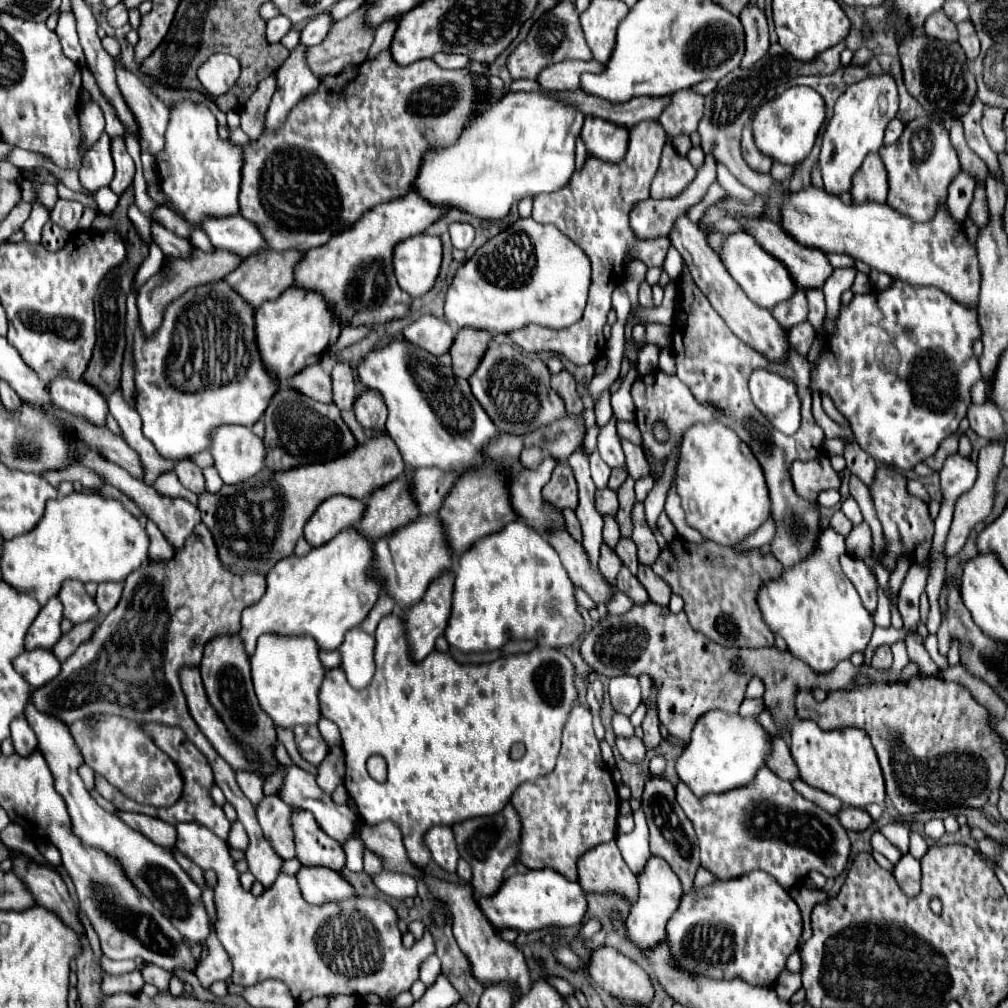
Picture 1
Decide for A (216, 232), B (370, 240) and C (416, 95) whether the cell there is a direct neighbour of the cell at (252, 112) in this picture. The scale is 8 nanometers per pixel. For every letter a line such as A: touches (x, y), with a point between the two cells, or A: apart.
A: apart
B: apart
C: touches (258, 137)

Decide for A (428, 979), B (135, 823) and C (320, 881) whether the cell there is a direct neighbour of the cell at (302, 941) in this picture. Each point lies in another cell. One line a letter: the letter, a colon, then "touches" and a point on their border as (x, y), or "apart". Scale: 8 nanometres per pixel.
A: touches (421, 964)
B: touches (176, 836)
C: touches (304, 898)

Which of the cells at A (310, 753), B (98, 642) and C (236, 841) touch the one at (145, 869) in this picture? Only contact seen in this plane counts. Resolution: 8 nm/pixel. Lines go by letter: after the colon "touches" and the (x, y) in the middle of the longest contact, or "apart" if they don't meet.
A: apart
B: touches (48, 715)
C: apart

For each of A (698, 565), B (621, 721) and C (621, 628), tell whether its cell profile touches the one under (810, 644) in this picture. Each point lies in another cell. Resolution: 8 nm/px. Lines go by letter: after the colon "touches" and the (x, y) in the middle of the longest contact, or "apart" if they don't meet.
A: touches (760, 607)
B: apart
C: touches (798, 658)

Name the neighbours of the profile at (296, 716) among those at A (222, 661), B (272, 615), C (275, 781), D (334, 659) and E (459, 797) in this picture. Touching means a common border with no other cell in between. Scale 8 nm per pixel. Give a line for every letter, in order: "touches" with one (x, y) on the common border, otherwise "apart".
A: touches (256, 695)
B: touches (286, 634)
C: apart
D: touches (320, 660)
E: touches (319, 692)

